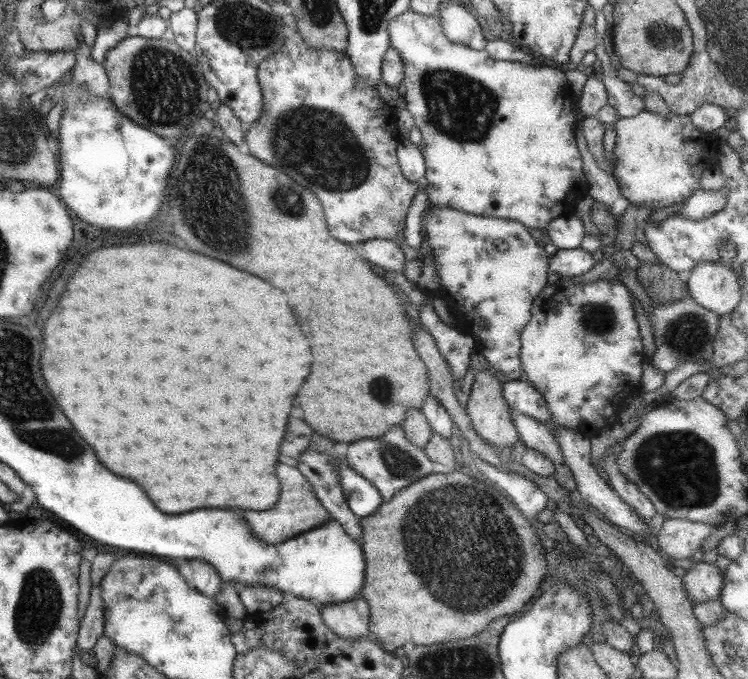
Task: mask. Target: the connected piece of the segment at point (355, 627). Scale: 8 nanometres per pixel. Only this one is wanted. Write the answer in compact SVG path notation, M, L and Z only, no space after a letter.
M361 597L344 603L328 604L320 610L323 622L341 638L372 638L368 628L370 607Z

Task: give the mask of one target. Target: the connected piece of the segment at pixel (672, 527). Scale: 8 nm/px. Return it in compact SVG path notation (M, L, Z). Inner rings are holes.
M668 519L657 534L657 541L666 554L676 561L688 561L701 551L704 539L712 532L712 526L686 519Z

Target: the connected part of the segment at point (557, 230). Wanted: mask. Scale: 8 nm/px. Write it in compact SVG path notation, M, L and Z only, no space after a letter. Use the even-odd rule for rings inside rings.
M568 214L552 221L547 227L546 235L558 249L568 250L580 248L586 233L582 220L575 214Z

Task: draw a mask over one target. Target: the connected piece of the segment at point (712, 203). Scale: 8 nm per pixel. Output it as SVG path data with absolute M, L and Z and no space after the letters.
M722 187L720 190L711 191L702 188L695 190L693 195L674 212L674 216L684 216L688 220L706 220L715 212L725 207L729 190Z

